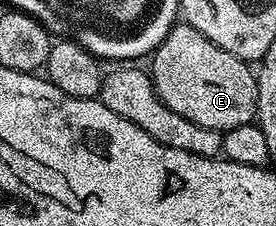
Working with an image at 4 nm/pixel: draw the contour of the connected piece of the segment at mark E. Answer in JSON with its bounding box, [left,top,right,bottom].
[149,23,257,131]

